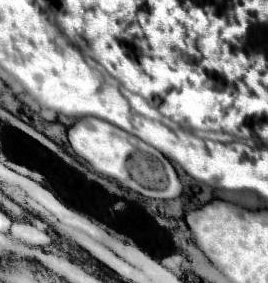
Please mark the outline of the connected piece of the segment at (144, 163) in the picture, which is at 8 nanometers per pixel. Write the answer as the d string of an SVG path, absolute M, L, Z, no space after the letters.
M85 117L85 119L79 119L73 127L69 127L67 135L69 135L69 143L71 143L75 155L85 159L95 173L99 173L107 179L113 179L123 189L135 191L147 199L175 199L181 195L183 185L181 185L171 161L167 161L155 147L135 139L127 131L123 131L103 119Z

